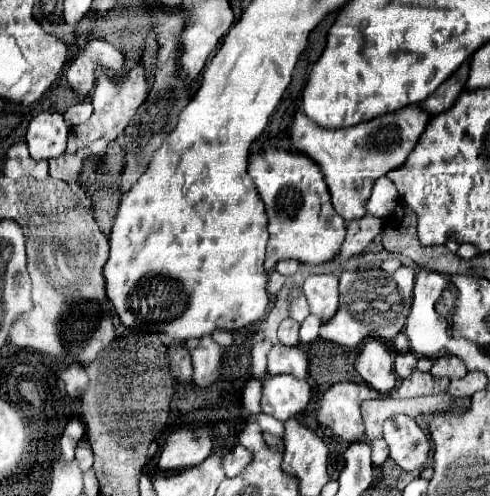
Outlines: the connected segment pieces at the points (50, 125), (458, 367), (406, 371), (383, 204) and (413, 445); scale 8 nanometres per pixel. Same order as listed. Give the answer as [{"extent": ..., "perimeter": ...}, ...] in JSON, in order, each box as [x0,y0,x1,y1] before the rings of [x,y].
[{"extent":[26,111,70,161],"perimeter":[[[44,111],[36,115],[26,133],[26,145],[30,151],[30,157],[36,161],[48,161],[54,157],[60,157],[66,149],[70,127],[66,125],[62,113]]]},{"extent":[432,355,468,379],"perimeter":[[[442,355],[442,357],[434,359],[432,375],[436,379],[444,379],[444,377],[446,379],[454,379],[454,377],[464,377],[466,373],[468,373],[466,365],[456,355]]]},{"extent":[394,353,418,379],"perimeter":[[[398,353],[394,359],[394,369],[400,379],[406,379],[416,369],[416,365],[418,365],[418,357],[414,357],[412,353]]]},{"extent":[366,177,398,217],"perimeter":[[[380,177],[374,183],[372,197],[366,203],[366,213],[378,215],[378,217],[388,217],[394,213],[396,205],[398,205],[398,191],[396,191],[394,183],[390,183],[388,177]]]},{"extent":[384,415,430,471],"perimeter":[[[394,415],[384,421],[384,439],[390,447],[390,457],[404,469],[414,471],[426,465],[430,441],[418,423],[408,415]]]}]

